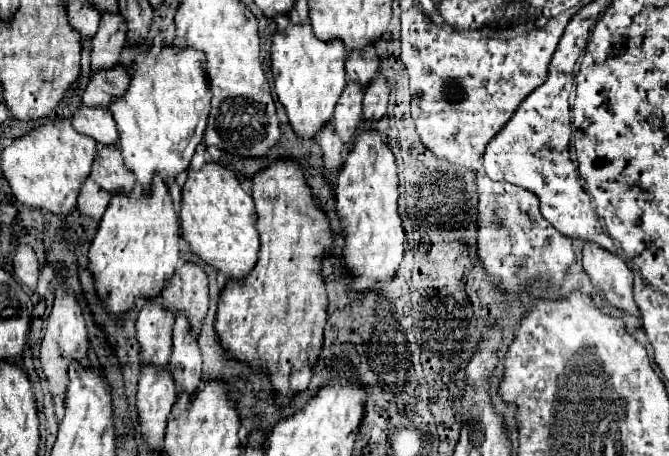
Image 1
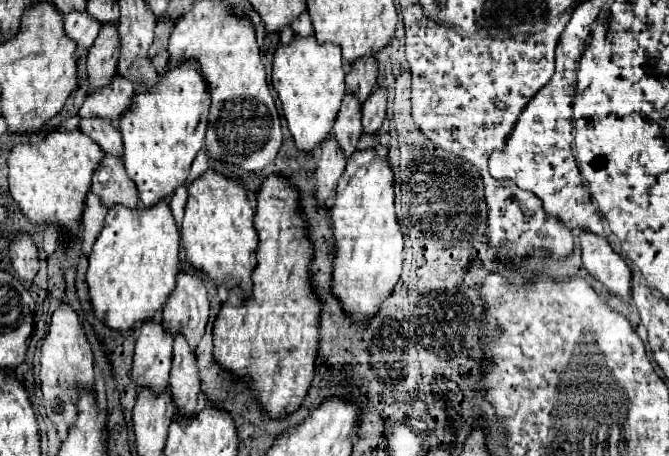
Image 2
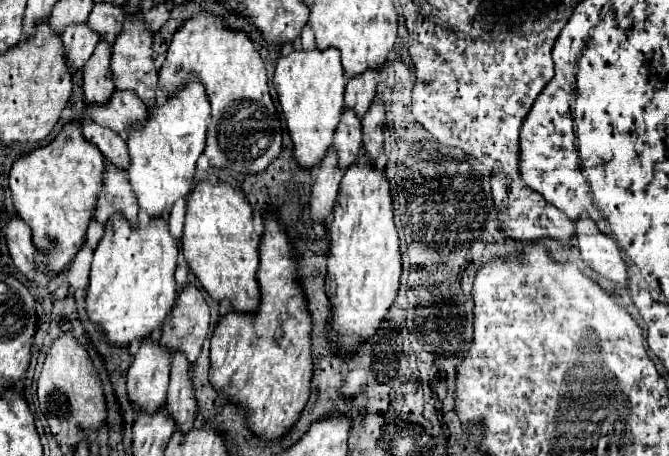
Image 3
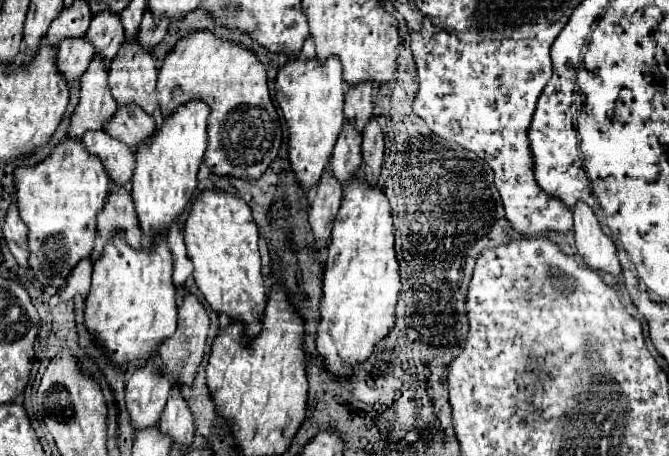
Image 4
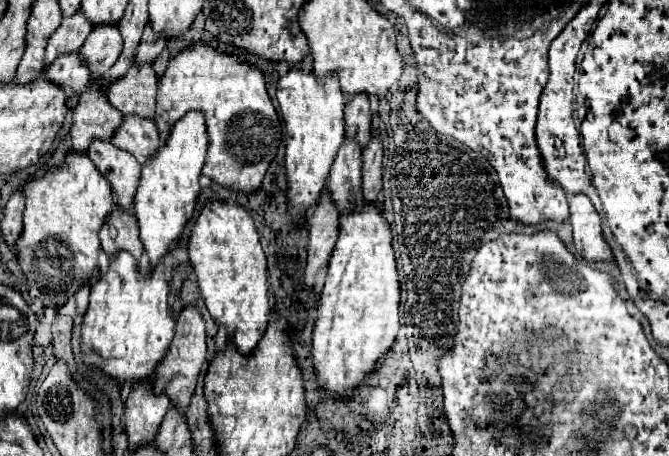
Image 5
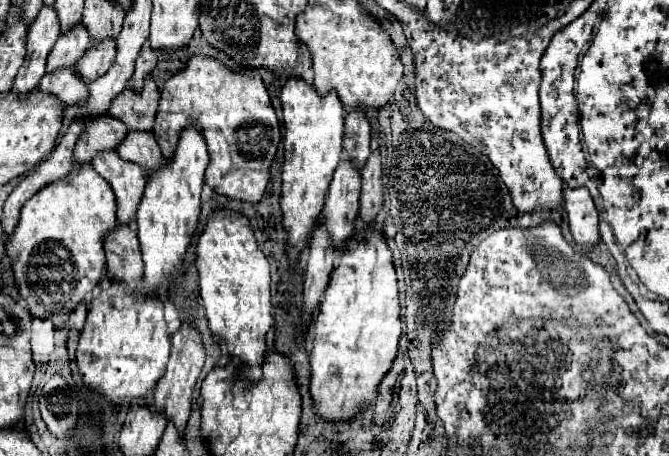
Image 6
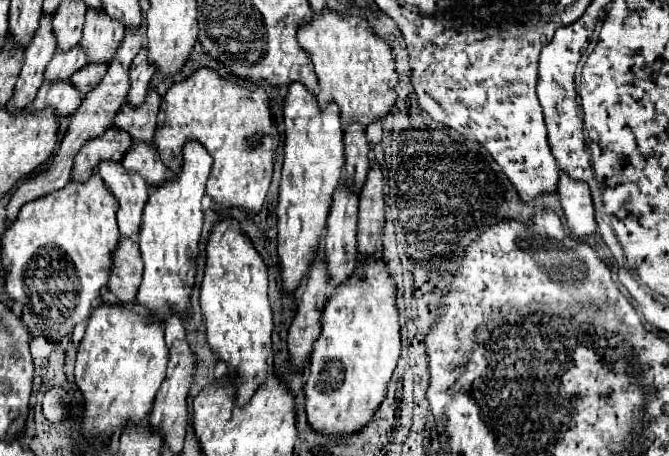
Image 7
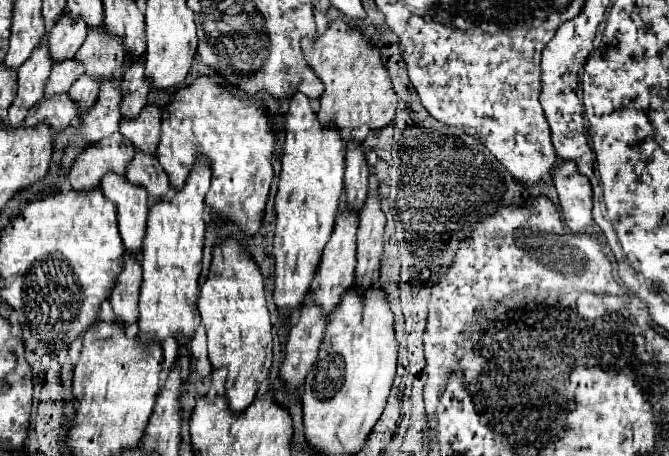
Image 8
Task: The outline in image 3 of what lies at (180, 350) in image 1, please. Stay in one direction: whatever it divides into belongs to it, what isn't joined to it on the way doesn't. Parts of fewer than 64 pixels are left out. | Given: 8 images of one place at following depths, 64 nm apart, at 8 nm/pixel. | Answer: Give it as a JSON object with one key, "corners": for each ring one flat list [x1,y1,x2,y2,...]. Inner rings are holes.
{"corners":[[174,354,166,408,174,416,174,420,178,422,178,430,182,432,188,432,194,426,198,410,194,394,196,390,192,382,192,372,186,370,186,358,182,358,182,354]]}

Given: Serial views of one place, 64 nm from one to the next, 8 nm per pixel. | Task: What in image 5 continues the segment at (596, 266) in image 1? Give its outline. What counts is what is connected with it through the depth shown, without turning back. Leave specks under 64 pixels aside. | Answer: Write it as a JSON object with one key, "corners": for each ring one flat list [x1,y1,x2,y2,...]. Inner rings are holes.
{"corners":[[584,194,570,198,570,222,574,228,576,252,588,262,616,264,610,244,602,236,600,218]]}

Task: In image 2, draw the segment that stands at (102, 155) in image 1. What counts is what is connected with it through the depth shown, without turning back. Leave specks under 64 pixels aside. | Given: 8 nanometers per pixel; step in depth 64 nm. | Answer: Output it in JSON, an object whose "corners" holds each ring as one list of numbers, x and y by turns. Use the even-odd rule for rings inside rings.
{"corners":[[104,154,98,170,94,172,92,192,96,192,108,208,118,202,130,208,136,206,138,190,134,182,130,182,130,176,122,166,122,158,112,154]]}

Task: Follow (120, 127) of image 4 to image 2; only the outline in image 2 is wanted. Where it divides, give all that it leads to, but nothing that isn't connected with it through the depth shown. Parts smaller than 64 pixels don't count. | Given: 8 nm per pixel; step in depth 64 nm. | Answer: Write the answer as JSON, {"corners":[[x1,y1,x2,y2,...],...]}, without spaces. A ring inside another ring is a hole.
{"corners":[[114,74,110,80,110,86,102,86,102,90,94,90,94,94,88,94,80,114,82,116,102,116,108,120,118,120,120,114,130,106,134,94,134,84,128,78,122,78,120,74]]}

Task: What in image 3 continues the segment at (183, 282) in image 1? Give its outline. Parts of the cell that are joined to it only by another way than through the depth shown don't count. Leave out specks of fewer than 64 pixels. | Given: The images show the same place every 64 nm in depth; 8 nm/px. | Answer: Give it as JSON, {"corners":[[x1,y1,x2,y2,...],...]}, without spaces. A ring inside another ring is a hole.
{"corners":[[186,286,176,296,176,304,170,310,170,318,166,318,162,326,160,342,172,352,184,350,188,362,194,364,208,334,208,322,210,310,204,300,204,292,196,286]]}

